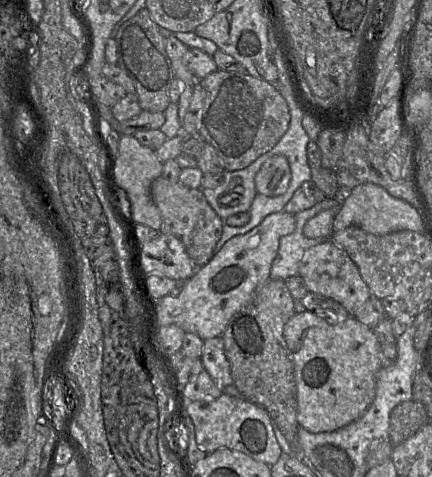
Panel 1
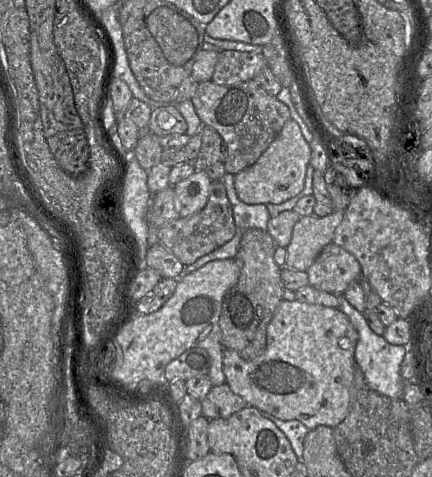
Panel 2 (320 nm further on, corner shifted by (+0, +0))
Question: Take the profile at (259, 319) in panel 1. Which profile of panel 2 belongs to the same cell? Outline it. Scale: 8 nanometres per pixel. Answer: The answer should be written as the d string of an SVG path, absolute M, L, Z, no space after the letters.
M250 228L242 232L236 258L241 262L238 281L224 295L219 327L224 349L233 349L244 360L252 360L266 348L267 327L283 300L281 267L275 262L278 247L267 230Z

